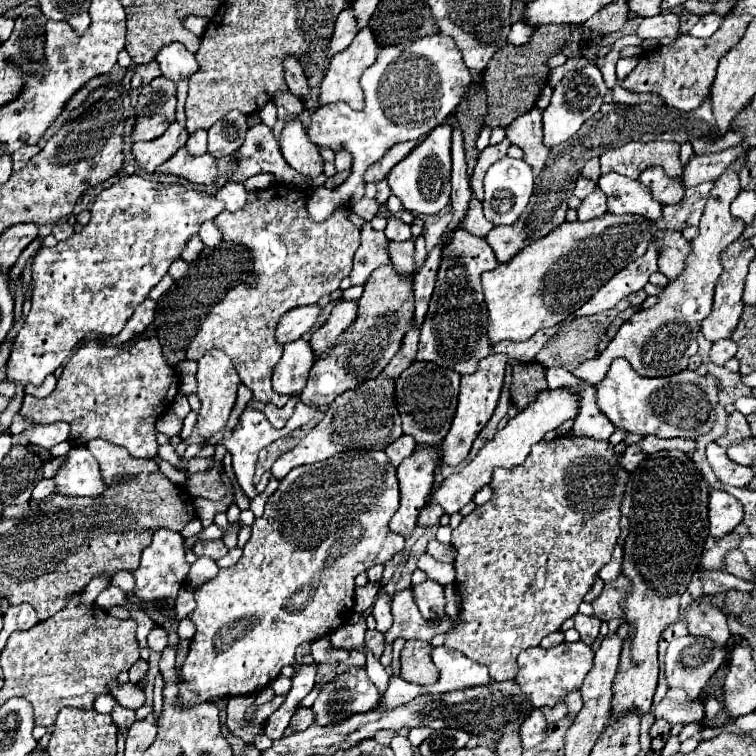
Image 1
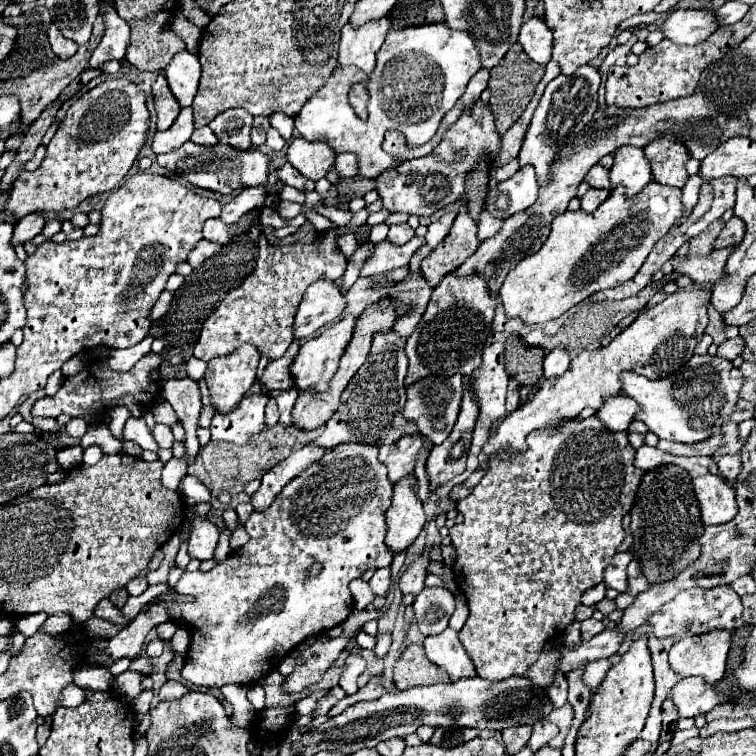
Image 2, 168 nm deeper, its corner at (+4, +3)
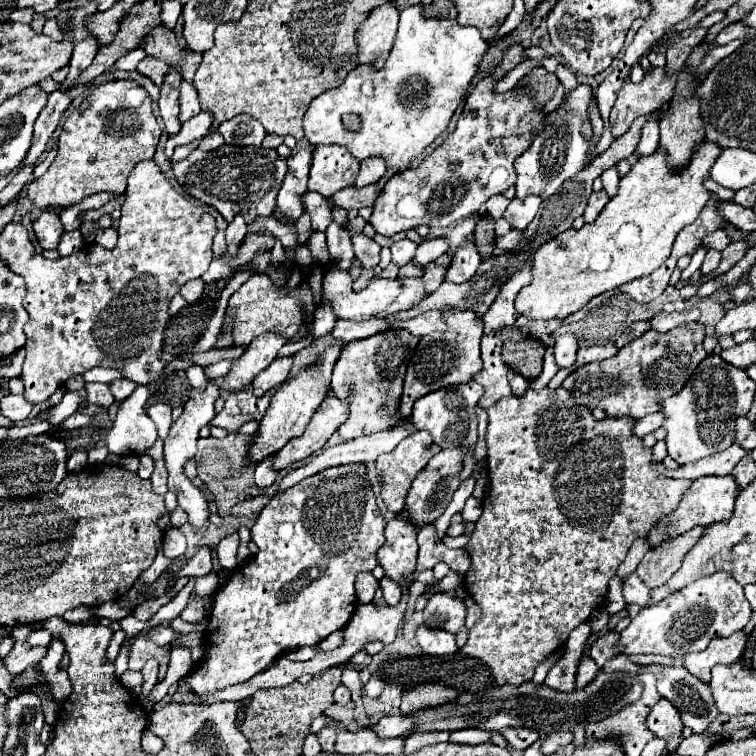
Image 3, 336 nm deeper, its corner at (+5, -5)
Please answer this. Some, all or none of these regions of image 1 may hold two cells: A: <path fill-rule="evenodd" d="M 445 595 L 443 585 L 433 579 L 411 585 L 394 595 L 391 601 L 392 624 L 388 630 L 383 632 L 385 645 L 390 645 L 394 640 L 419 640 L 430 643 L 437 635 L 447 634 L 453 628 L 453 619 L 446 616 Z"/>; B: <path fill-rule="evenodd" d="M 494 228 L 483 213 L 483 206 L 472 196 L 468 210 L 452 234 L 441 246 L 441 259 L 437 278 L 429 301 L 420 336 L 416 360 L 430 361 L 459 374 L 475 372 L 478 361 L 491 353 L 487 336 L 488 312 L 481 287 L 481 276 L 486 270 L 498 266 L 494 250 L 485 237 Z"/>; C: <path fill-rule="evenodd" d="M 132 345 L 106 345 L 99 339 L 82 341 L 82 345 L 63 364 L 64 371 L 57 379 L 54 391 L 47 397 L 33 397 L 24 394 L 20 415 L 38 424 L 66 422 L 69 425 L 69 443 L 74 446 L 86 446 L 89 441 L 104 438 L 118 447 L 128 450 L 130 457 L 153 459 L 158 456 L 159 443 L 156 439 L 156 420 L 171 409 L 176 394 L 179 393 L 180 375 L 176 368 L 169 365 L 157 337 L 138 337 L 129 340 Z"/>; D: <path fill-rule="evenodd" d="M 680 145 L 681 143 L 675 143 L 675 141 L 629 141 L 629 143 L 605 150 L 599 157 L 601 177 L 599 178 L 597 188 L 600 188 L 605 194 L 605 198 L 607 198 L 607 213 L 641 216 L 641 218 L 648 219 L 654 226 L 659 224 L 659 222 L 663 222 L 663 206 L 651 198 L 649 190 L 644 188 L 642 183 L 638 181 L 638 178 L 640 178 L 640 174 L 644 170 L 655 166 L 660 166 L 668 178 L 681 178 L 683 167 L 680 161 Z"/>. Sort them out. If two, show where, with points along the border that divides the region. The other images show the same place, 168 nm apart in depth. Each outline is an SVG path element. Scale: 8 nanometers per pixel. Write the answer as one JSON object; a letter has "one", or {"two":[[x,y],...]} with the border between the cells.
{"A":{"two":[[409,588],[417,609],[425,618],[432,619],[442,615],[445,616]]},"B":{"two":[[459,228],[465,228],[476,235],[484,237]]},"C":"one","D":{"two":[[601,175],[613,171],[637,180]]}}

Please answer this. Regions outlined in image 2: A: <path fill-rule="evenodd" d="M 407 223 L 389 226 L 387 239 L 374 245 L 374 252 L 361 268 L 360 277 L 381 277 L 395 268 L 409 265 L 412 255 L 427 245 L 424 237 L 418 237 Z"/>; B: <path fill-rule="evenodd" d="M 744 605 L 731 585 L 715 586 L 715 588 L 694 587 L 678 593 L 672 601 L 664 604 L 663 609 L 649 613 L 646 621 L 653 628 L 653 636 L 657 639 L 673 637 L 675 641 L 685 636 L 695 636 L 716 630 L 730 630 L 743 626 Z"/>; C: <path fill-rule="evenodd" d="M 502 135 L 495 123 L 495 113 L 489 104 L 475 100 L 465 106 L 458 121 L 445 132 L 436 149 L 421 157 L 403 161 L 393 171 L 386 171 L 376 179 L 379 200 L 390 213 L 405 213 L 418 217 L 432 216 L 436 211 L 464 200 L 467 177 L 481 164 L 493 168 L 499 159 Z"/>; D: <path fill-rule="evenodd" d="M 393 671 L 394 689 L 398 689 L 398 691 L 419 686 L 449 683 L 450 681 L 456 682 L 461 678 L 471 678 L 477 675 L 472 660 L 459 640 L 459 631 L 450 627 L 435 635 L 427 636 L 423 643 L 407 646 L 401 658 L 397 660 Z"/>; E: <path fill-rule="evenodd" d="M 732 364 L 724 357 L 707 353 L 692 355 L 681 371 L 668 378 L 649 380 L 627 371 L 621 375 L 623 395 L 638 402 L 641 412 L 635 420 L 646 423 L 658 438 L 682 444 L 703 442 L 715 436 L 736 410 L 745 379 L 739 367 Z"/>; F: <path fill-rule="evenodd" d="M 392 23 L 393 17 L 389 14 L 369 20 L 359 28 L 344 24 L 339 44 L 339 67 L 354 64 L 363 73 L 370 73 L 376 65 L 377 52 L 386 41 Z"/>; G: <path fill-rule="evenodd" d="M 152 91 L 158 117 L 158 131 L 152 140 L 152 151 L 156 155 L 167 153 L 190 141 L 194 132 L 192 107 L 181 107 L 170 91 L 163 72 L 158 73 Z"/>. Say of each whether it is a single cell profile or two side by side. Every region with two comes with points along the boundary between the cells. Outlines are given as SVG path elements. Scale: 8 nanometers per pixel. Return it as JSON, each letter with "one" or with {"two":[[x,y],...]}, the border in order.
{"A":{"two":[[414,234],[410,239],[398,246],[386,239]]},"B":"one","C":"one","D":{"two":[[423,643],[422,647],[425,655],[433,663],[441,667],[447,673],[450,680]]},"E":"one","F":"one","G":{"two":[[181,107],[175,120],[166,129],[158,131]]}}

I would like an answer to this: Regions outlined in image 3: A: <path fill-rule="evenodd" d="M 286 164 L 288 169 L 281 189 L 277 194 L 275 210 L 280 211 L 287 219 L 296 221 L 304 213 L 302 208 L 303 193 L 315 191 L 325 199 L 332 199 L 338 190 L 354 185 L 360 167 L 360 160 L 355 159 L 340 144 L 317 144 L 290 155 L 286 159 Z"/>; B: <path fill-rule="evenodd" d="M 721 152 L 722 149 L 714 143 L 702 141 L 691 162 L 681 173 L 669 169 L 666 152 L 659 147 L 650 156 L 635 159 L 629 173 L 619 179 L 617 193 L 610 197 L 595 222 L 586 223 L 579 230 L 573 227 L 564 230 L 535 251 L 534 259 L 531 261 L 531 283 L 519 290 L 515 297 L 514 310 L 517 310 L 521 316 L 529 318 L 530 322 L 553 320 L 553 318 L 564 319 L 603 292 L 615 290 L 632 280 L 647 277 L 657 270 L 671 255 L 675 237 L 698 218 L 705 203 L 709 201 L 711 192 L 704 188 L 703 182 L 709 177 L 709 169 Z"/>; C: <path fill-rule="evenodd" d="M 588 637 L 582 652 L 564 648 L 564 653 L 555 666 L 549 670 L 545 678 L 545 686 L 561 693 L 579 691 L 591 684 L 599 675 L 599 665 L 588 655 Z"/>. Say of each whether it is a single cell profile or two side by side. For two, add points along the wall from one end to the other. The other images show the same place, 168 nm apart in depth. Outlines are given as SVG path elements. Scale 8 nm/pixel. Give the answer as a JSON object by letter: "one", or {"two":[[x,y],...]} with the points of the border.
{"A":{"two":[[311,146],[311,159],[307,175],[308,190]]},"B":"one","C":{"two":[[582,652],[575,670],[574,690]]}}

